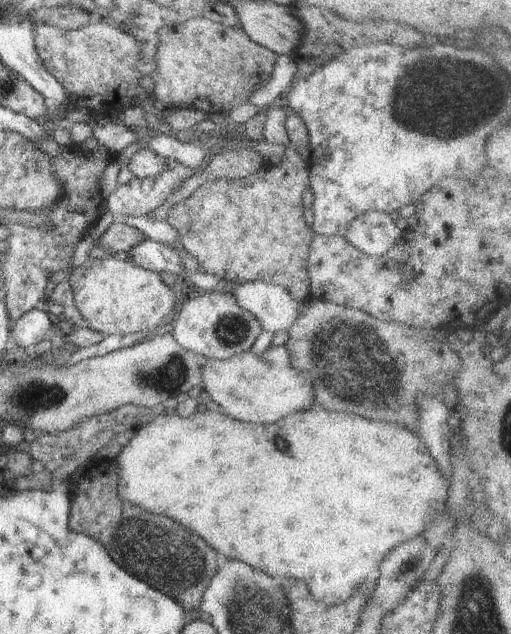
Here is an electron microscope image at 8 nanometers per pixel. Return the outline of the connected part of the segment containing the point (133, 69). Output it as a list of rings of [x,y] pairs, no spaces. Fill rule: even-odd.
[[[104,19],[98,24],[84,25],[73,31],[65,31],[44,23],[36,24],[33,39],[41,62],[64,87],[73,108],[86,108],[86,110],[90,110],[93,117],[116,117],[121,115],[126,106],[131,105],[127,92],[138,87],[138,80],[144,75],[137,69],[137,63],[141,57],[141,46],[130,33],[108,19]]]

